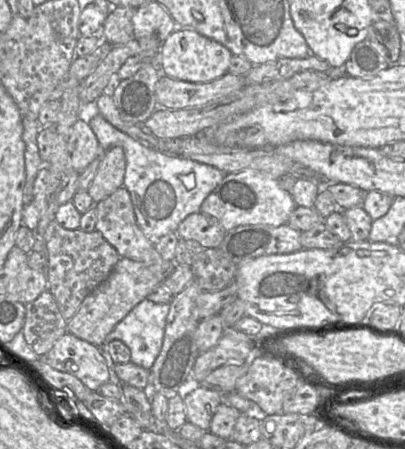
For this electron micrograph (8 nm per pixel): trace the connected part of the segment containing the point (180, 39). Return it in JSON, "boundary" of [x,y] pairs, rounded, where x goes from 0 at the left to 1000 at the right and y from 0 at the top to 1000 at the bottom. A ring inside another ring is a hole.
{"boundary":[[[437,60],[400,96],[390,120],[390,149],[402,167],[477,185],[521,183],[553,169],[575,120],[548,98],[516,87],[479,65]]]}

